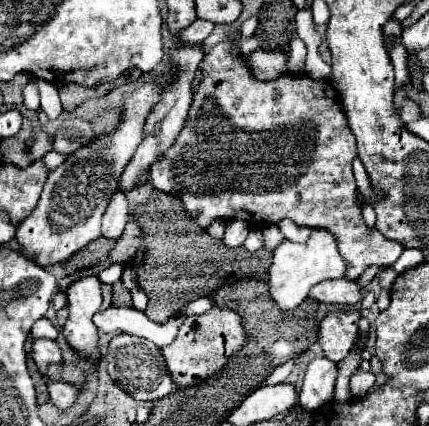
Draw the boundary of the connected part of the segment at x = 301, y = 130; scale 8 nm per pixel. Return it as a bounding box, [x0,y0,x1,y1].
[150,42,404,278]

